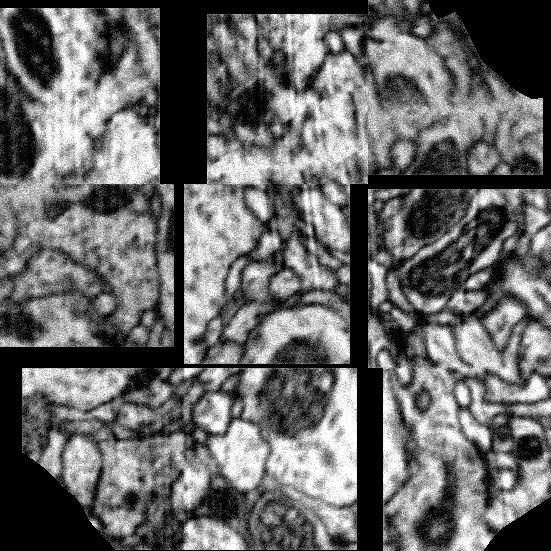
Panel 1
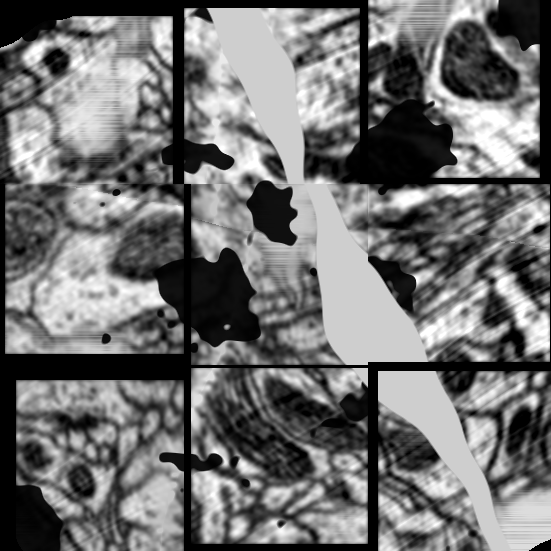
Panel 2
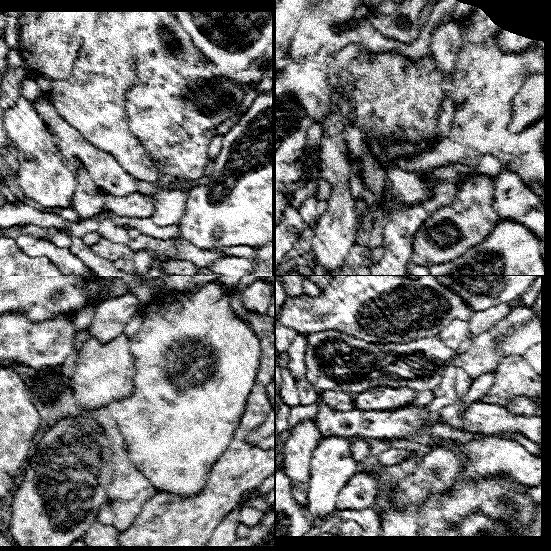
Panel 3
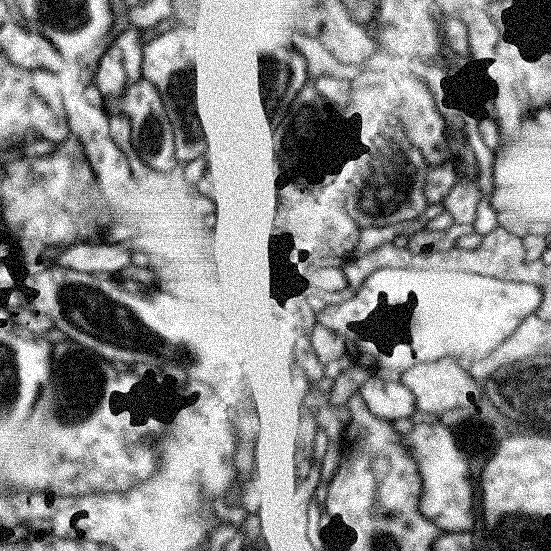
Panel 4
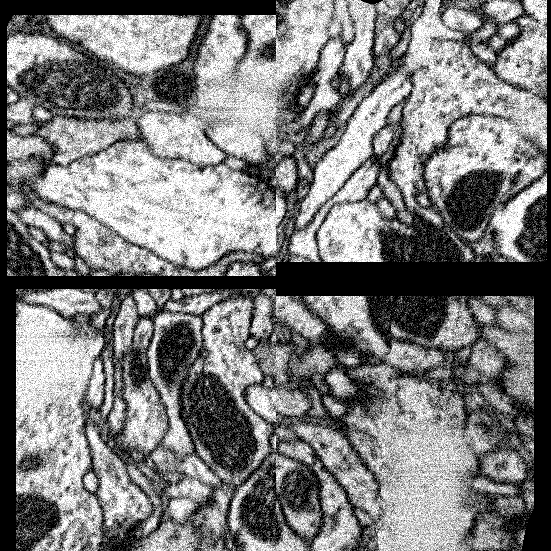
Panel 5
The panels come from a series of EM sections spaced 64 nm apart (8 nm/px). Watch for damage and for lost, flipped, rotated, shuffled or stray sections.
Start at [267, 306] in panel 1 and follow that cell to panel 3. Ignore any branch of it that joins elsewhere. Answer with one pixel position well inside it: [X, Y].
[182, 277]

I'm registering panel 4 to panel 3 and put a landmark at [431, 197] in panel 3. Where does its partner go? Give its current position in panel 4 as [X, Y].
[121, 155]

